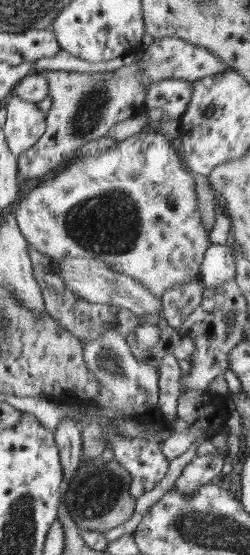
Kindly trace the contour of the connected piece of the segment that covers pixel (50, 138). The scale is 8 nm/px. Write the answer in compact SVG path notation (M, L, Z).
M178 37L155 39L152 44L144 48L143 57L139 63L134 61L129 65L118 67L116 70L87 73L82 73L79 70L41 70L41 75L47 80L49 95L50 98L53 98L53 103L46 115L46 133L41 137L41 141L26 153L18 155L17 178L44 178L48 172L56 172L59 168L64 169L65 164L75 160L74 153L78 148L82 148L90 141L107 137L112 126L139 114L145 108L144 102L147 95L145 92L147 92L149 84L166 79L194 81L226 70L233 70L233 68L229 68L208 49L194 46Z

